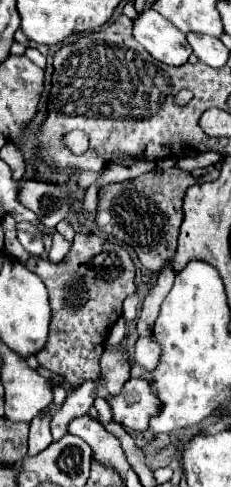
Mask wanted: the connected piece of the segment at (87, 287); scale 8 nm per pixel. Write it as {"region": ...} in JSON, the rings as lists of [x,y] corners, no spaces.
{"region":[[[75,234],[75,240],[71,244],[69,254],[59,262],[53,264],[47,258],[31,256],[25,266],[35,272],[49,290],[49,304],[51,304],[51,324],[49,324],[49,338],[43,346],[43,350],[37,354],[37,360],[43,368],[59,374],[69,382],[73,388],[79,388],[85,380],[97,382],[101,378],[101,366],[99,358],[105,350],[103,342],[107,336],[109,326],[121,316],[121,306],[127,296],[135,292],[135,266],[129,258],[127,250],[123,250],[119,244],[109,242],[97,234]]]}

